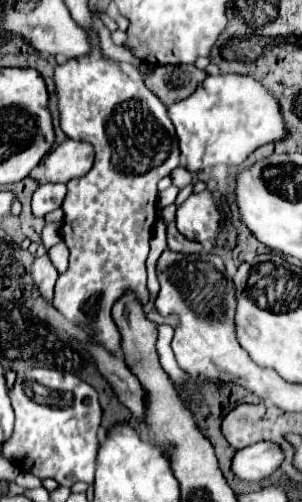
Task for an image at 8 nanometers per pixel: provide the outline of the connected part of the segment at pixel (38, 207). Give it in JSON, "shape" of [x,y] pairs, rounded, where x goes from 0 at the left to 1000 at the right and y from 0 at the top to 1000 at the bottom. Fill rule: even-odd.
{"shape":[[[139,365],[106,388],[106,424],[146,432],[152,424],[192,416],[212,400],[219,369],[212,365]]]}

